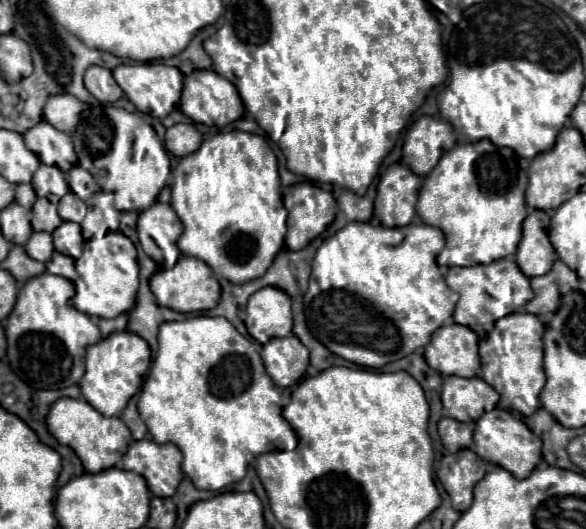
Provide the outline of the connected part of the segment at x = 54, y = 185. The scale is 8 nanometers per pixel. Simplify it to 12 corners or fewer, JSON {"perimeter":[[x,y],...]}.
{"perimeter":[[40,165],[32,187],[40,197],[64,197],[70,191],[60,169]]}

